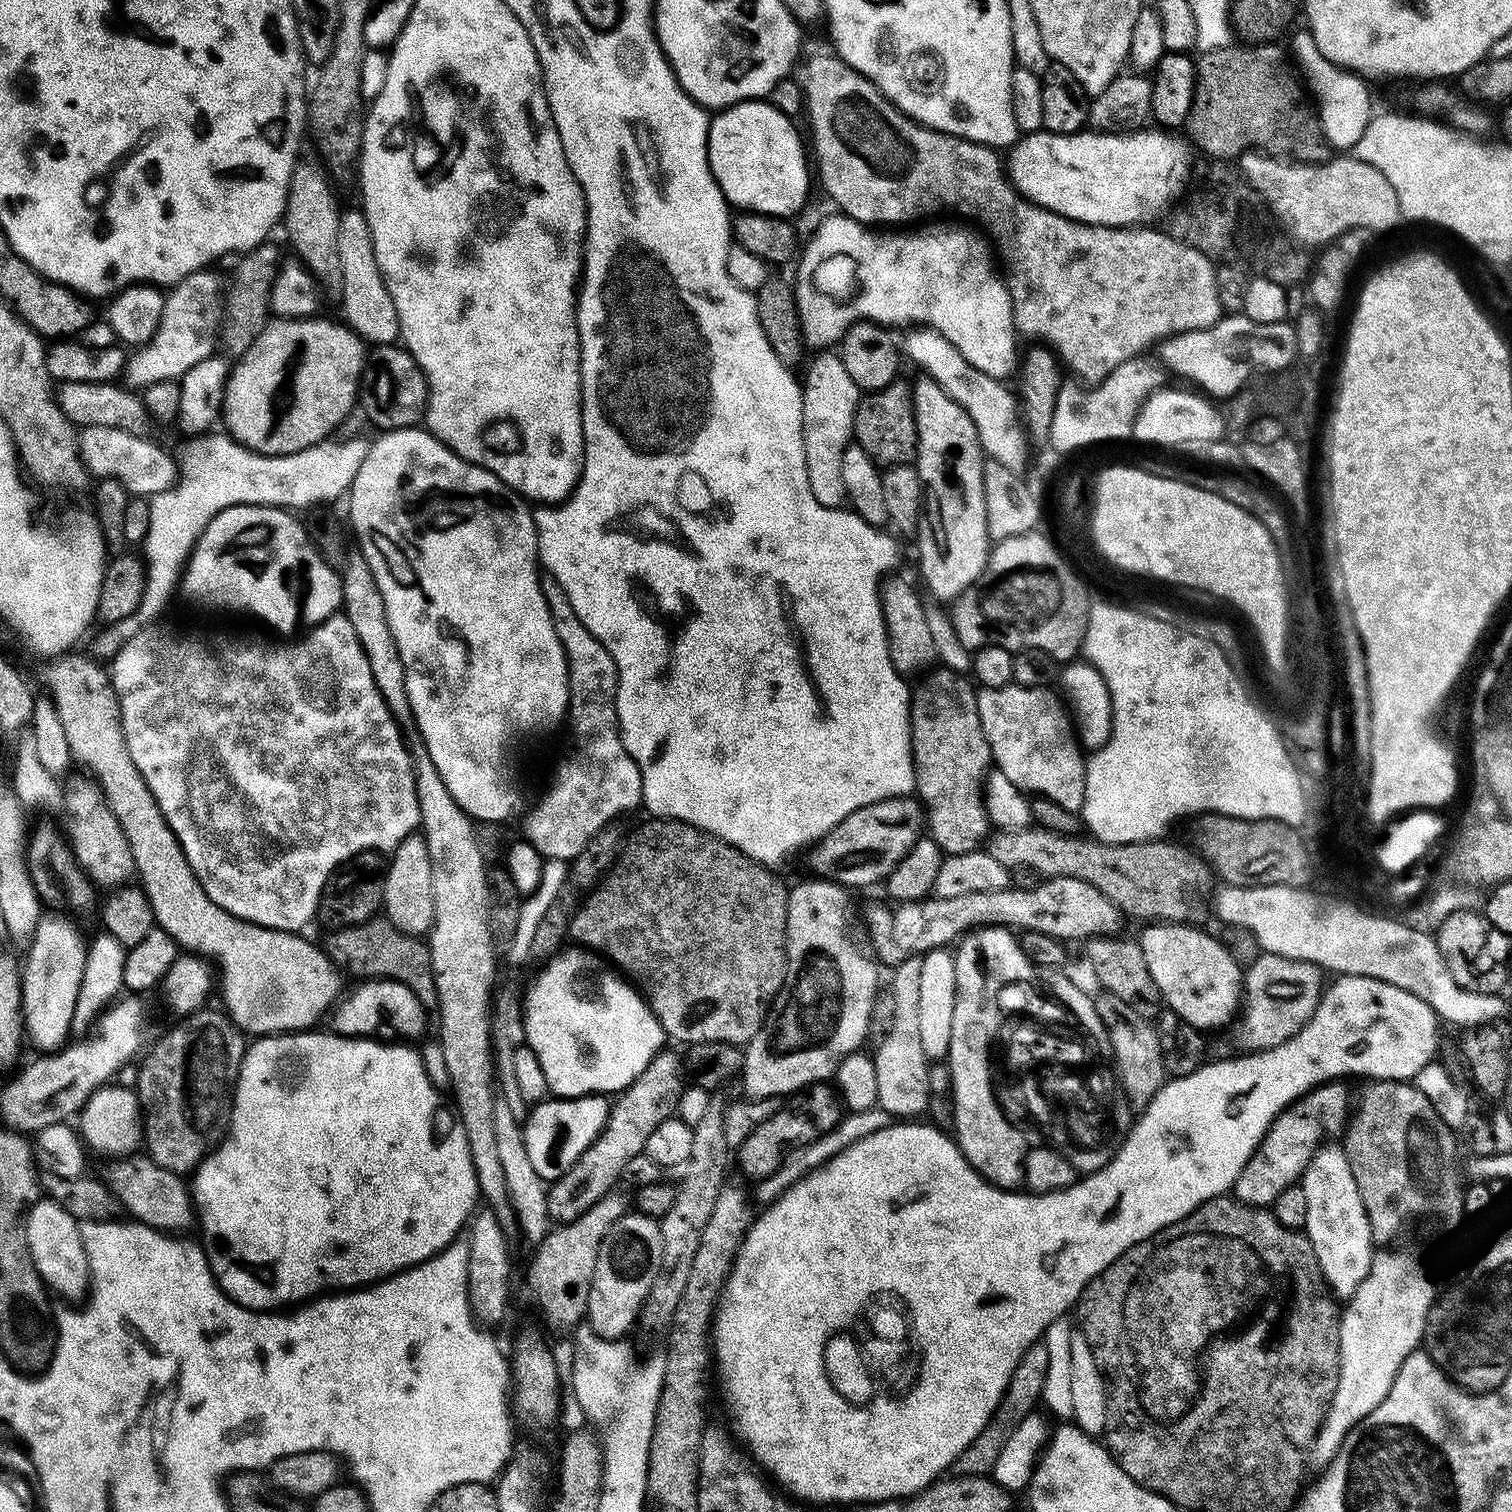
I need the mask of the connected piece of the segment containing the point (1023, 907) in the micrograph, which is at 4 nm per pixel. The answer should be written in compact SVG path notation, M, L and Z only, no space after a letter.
M1069 876L1045 879L1036 888L1009 886L996 891L972 892L972 900L964 900L964 895L958 898L960 912L952 912L952 916L944 918L940 924L924 920L918 930L918 956L930 949L945 947L962 933L977 927L1005 926L1050 934L1059 940L1084 940L1094 936L1117 935L1124 922L1120 908L1112 900L1088 882Z

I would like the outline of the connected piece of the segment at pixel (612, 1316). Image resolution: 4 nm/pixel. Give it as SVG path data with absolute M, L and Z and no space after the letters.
M626 1214L608 1232L608 1237L598 1250L598 1266L594 1266L594 1282L590 1282L590 1298L586 1323L606 1340L623 1341L627 1332L637 1327L640 1310L643 1308L654 1282L660 1277L664 1266L664 1243L659 1219L639 1214Z

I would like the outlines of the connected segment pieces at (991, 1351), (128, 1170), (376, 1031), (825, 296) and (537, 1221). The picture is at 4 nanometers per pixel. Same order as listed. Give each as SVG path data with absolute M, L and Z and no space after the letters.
M1337 975L1333 980L1336 981L1333 984L1331 981L1325 987L1320 998L1320 1005L1314 1010L1310 1022L1306 1022L1306 1026L1302 1026L1302 1030L1298 1030L1298 1034L1294 1034L1286 1042L1282 1042L1273 1048L1268 1048L1265 1052L1239 1054L1240 1056L1234 1057L1233 1060L1216 1060L1213 1064L1211 1062L1205 1062L1190 1074L1169 1079L1161 1086L1156 1096L1145 1106L1144 1110L1135 1117L1137 1118L1136 1125L1129 1130L1128 1137L1122 1140L1122 1143L1113 1154L1112 1159L1106 1162L1100 1169L1089 1171L1089 1176L1081 1175L1076 1183L1071 1184L1066 1190L1025 1194L1020 1190L995 1188L994 1185L982 1179L969 1166L968 1159L960 1153L959 1144L956 1143L955 1139L949 1133L940 1131L928 1122L925 1122L925 1124L920 1124L924 1122L893 1122L888 1127L878 1130L866 1138L862 1138L862 1142L854 1142L854 1146L842 1150L836 1156L832 1156L830 1162L826 1162L821 1168L814 1169L813 1172L803 1176L798 1182L794 1182L794 1186L790 1186L790 1190L786 1190L774 1203L767 1205L761 1211L764 1212L761 1216L759 1213L753 1219L752 1228L746 1234L746 1238L740 1247L740 1252L736 1255L736 1261L732 1264L732 1272L728 1275L728 1281L724 1284L724 1293L720 1296L719 1304L716 1305L716 1314L712 1322L714 1360L718 1368L720 1364L720 1388L724 1391L724 1400L728 1403L729 1414L732 1415L730 1428L734 1433L735 1439L746 1445L747 1451L750 1453L753 1461L789 1497L795 1498L797 1501L809 1506L815 1506L815 1504L853 1504L853 1506L859 1506L862 1504L878 1504L881 1500L899 1501L901 1499L900 1496L911 1498L923 1490L923 1488L928 1487L929 1484L935 1484L937 1480L941 1479L951 1469L952 1463L958 1458L958 1454L962 1454L962 1450L966 1450L966 1446L970 1446L970 1442L974 1442L974 1438L978 1438L978 1434L986 1426L988 1419L994 1414L994 1410L998 1406L998 1402L1002 1398L1002 1394L1006 1390L1006 1386L1010 1382L1010 1378L1014 1374L1014 1370L1018 1366L1022 1354L1026 1354L1029 1346L1037 1343L1043 1337L1047 1328L1055 1320L1061 1319L1067 1313L1064 1311L1068 1307L1069 1311L1079 1301L1085 1286L1095 1276L1102 1274L1102 1270L1106 1270L1106 1266L1110 1266L1126 1250L1130 1250L1138 1242L1150 1238L1156 1232L1161 1232L1166 1226L1170 1226L1174 1222L1186 1218L1196 1208L1203 1206L1204 1203L1210 1199L1214 1199L1215 1196L1225 1195L1235 1185L1242 1166L1246 1166L1248 1159L1256 1152L1256 1148L1260 1145L1261 1140L1263 1140L1266 1130L1271 1126L1274 1118L1283 1108L1288 1107L1295 1100L1299 1100L1301 1096L1306 1095L1307 1092L1311 1092L1313 1088L1317 1088L1320 1084L1336 1082L1341 1078L1348 1078L1344 1076L1368 1076L1364 1078L1371 1078L1372 1080L1402 1080L1408 1082L1415 1078L1418 1070L1422 1070L1427 1064L1431 1064L1437 1059L1436 1047L1440 1044L1441 1025L1438 1023L1436 1011L1426 1002L1422 1002L1422 998L1418 998L1414 994L1410 994L1390 982L1382 982L1378 978L1370 978L1369 976Z
M147 1154L125 1155L113 1159L112 1165L102 1174L108 1188L120 1201L123 1211L129 1212L133 1221L157 1228L169 1234L184 1234L194 1224L194 1205L187 1183L177 1173L158 1166Z
M365 979L352 993L341 995L331 1009L327 1027L337 1036L353 1038L376 1038L384 1042L416 1042L428 1028L429 1009L402 982L393 980Z
M843 214L835 215L826 219L811 236L793 279L805 345L812 347L813 344L816 350L839 345L849 326L858 320L870 320L881 326L908 324L904 326L923 326L942 333L955 346L956 352L966 358L966 362L995 380L1007 381L1007 376L1017 371L1018 333L1012 320L1008 285L994 263L989 241L975 227L963 228L960 225L963 223L952 222L956 224L944 224L933 232L873 230Z
M497 1099L494 1106L494 1135L498 1145L498 1159L502 1162L502 1174L506 1174L506 1186L508 1187L508 1197L512 1199L512 1210L516 1213L516 1224L524 1231L524 1236L532 1246L540 1243L543 1236L550 1231L550 1221L548 1219L548 1184L534 1170L530 1162L530 1157L526 1155L524 1145L524 1130L522 1124L514 1120L510 1109L504 1099Z

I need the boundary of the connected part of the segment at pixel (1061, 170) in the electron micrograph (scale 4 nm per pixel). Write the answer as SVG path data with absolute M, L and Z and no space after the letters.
M1041 130L1038 132L1030 132L1021 135L1016 143L1006 152L1006 171L1008 179L1017 192L1026 199L1037 204L1040 208L1050 210L1059 216L1065 216L1067 220L1076 220L1080 224L1091 224L1092 226L1106 226L1107 228L1130 228L1133 226L1144 226L1163 210L1167 204L1172 204L1184 192L1184 187L1188 184L1188 175L1192 172L1192 152L1194 148L1187 139L1181 138L1179 135L1173 134L1168 130L1155 130L1156 132L1144 132L1145 130L1133 130L1131 132L1098 132L1095 130L1087 130L1088 132L1072 132L1076 130L1064 130L1068 132L1048 132L1049 130Z

